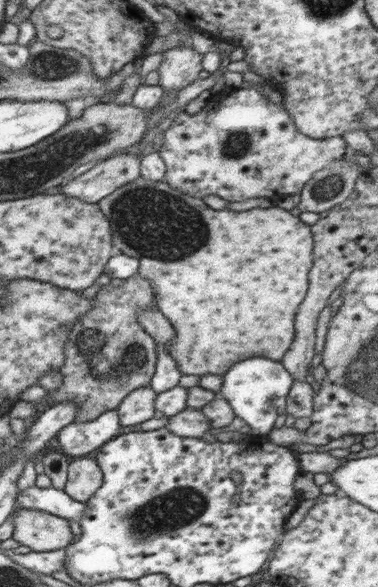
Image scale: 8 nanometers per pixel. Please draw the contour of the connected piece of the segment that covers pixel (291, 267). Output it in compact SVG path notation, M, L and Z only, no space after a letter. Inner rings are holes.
M141 175L111 192L111 195L101 199L97 205L112 226L112 245L118 253L129 255L129 257L139 261L137 275L151 283L151 287L157 295L157 307L171 321L171 325L175 329L175 339L169 345L167 359L175 360L177 369L181 371L182 375L213 374L221 376L233 363L237 363L241 359L249 359L253 355L269 357L275 361L279 361L285 355L285 351L293 343L295 313L297 313L301 301L305 299L307 285L309 285L307 273L313 265L311 253L314 249L314 237L311 226L303 223L300 217L294 217L290 211L277 209L277 207L273 207L273 209L249 209L249 211L213 211L211 207L205 205L201 198L185 195L171 187L165 180L155 181Z

